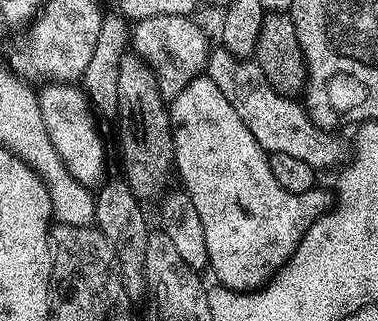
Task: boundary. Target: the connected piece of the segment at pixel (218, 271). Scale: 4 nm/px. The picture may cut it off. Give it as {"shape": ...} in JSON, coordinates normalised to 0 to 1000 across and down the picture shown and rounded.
{"shape":[[[534,237],[505,249],[474,299],[447,321],[447,383],[458,402],[458,502],[463,542],[497,604],[505,636],[516,636],[516,660],[526,660],[526,685],[537,685],[537,735],[548,735],[550,838],[582,888],[603,903],[656,910],[685,903],[780,785],[796,738],[833,698],[833,685],[868,667],[886,642],[886,617],[847,586],[812,598],[772,604],[743,583],[717,548],[712,480],[664,424],[664,408],[643,374],[632,374],[632,349],[611,336],[601,299],[579,287],[569,249]]]}

